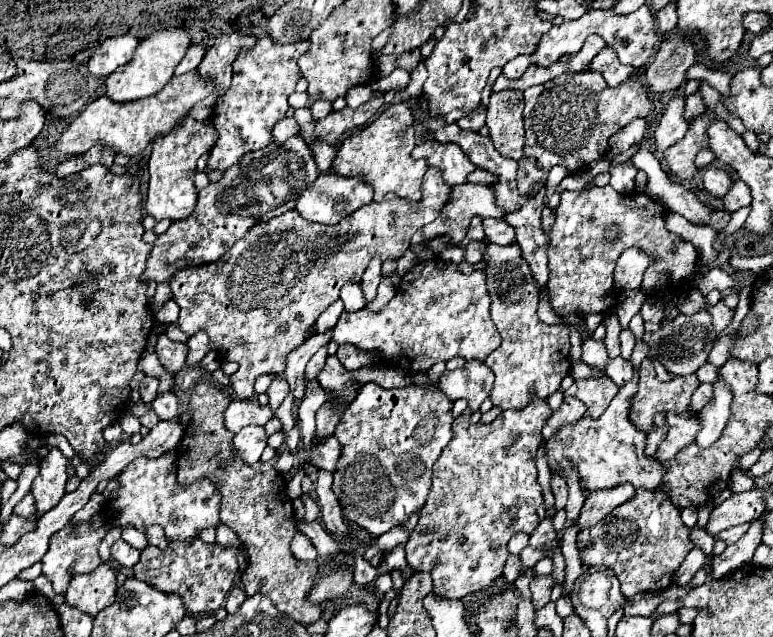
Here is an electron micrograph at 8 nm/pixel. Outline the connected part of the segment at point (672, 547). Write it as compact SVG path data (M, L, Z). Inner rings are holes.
M638 488L634 498L614 508L602 522L578 532L578 550L584 566L606 566L614 570L614 576L622 584L622 594L630 600L638 592L664 592L666 588L670 588L674 572L680 568L686 554L692 550L692 540L690 528L681 520L681 511L666 496L658 490Z

